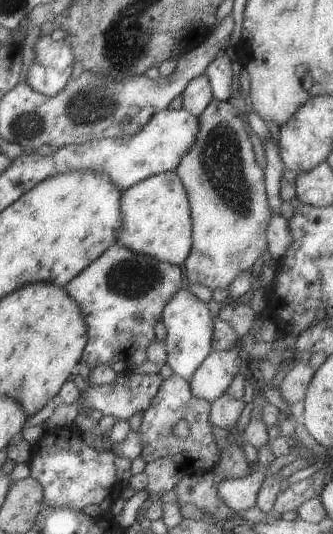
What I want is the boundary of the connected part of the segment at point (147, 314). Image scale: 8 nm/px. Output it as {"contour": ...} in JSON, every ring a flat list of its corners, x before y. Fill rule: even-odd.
{"contour":[[114,242,78,275,67,281,63,288,77,303,86,326,87,342,79,362,84,363,88,370,104,363,111,367,129,365,128,357,136,349,145,350,150,341,154,340,154,324,161,319,161,311,166,301,182,287,182,272,182,267,134,253]]}

